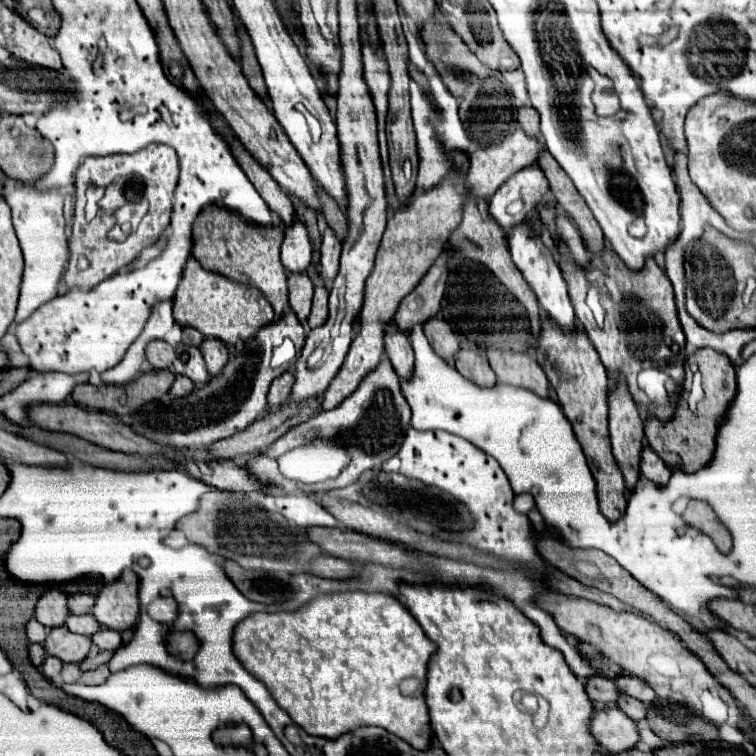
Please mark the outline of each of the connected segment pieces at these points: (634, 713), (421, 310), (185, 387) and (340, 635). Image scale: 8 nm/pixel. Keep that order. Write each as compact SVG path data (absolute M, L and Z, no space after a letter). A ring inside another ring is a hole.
M622 695L618 699L618 709L622 709L628 717L632 717L634 721L642 721L646 719L646 705L634 697L628 697L628 695Z
M444 251L436 263L430 267L430 271L422 277L418 287L406 295L398 307L398 313L394 317L394 323L402 331L410 331L412 325L424 323L428 317L436 315L440 309L440 301L444 297L446 279L448 279L448 259L452 251Z
M176 375L176 381L170 389L170 395L172 397L182 397L182 395L188 395L190 391L194 391L194 383L190 379L186 379L184 375Z
M346 591L346 593L332 593L332 595L318 595L314 601L306 603L304 607L300 607L294 613L252 613L248 615L244 621L240 621L234 629L234 655L238 659L242 659L242 665L246 667L246 671L254 673L256 679L260 679L272 693L272 697L278 701L278 705L282 709L286 709L286 713L294 719L294 723L298 723L308 735L314 737L326 737L326 739L338 739L338 735L344 735L346 731L356 731L358 727L382 727L386 731L390 731L392 735L400 737L402 741L406 741L408 745L412 745L418 751L426 751L432 743L432 725L430 725L430 715L428 715L428 705L424 699L424 685L426 685L426 671L428 671L428 661L430 657L436 653L436 643L432 643L424 629L416 623L416 619L410 615L410 611L392 595L382 595L382 593L364 593L364 591ZM408 677L416 677L422 681L422 689L418 689L412 697L406 697L400 693L400 683Z

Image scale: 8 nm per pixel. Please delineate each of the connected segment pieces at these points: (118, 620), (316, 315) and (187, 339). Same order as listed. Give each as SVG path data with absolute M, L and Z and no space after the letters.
M128 569L116 583L100 589L96 605L92 609L100 625L116 631L126 631L136 625L140 611L138 583L138 575L132 569Z
M316 285L314 299L312 299L312 313L308 317L310 327L320 327L328 319L328 291L324 285Z
M184 327L182 329L182 339L186 345L194 345L194 347L200 347L202 345L202 333L200 331L194 331L192 327Z

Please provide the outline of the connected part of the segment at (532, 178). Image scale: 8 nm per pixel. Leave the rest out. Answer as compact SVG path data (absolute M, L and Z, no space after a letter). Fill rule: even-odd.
M538 165L532 167L524 167L522 171L518 171L516 175L512 175L490 199L488 199L488 211L490 217L494 217L494 221L508 231L514 223L520 223L526 219L526 215L536 209L544 197L548 195L550 187L548 181L542 173L542 169ZM514 199L522 199L524 201L524 209L522 215L510 215L508 213L508 205Z

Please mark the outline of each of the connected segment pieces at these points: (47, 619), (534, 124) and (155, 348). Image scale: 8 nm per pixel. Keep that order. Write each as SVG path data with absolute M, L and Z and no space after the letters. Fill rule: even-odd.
M50 589L46 591L40 601L36 603L36 619L48 627L48 629L54 629L54 627L62 627L66 623L66 617L68 617L68 607L66 607L66 595L62 599L62 591L58 589ZM62 601L64 601L64 621L62 621Z
M530 105L518 109L518 123L520 127L534 139L540 137L540 125L538 125L538 111L534 111Z
M152 341L148 345L148 349L146 349L146 359L158 371L162 371L162 369L172 371L172 363L176 359L176 351L174 351L172 345L168 345L164 341Z

